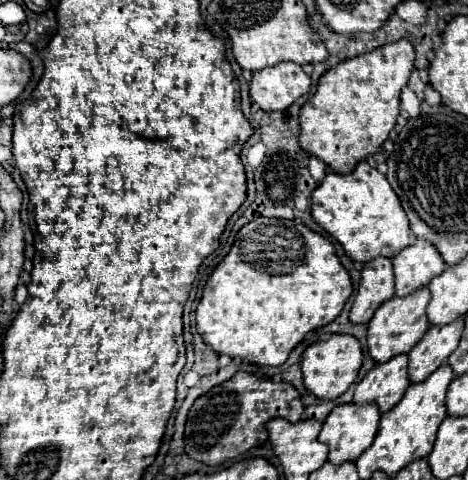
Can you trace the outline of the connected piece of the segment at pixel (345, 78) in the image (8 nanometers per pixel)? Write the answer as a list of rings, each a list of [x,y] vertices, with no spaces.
[[[408,40],[386,44],[330,68],[316,94],[300,110],[300,148],[322,160],[332,172],[352,174],[356,164],[376,154],[396,126],[400,92],[414,72],[414,48]]]

